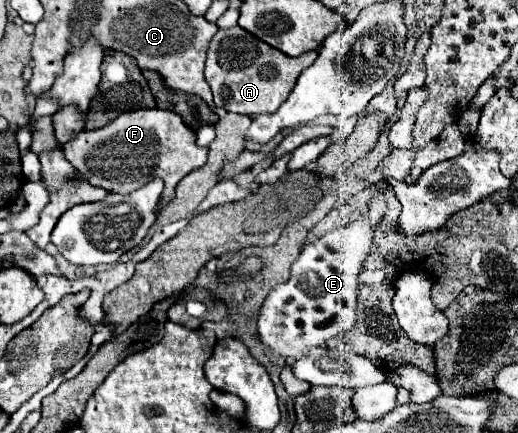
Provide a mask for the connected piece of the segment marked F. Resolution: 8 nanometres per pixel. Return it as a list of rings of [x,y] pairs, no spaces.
[[[140,109],[122,113],[110,125],[96,131],[82,131],[64,145],[66,159],[76,169],[76,177],[102,187],[108,193],[132,193],[150,183],[152,177],[164,181],[162,207],[174,199],[178,181],[190,171],[202,167],[208,157],[206,147],[196,145],[196,135],[182,123],[176,113],[162,109]]]

